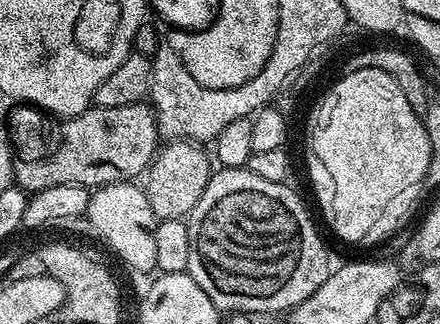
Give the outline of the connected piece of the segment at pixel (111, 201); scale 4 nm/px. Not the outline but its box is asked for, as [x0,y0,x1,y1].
[87,182,158,270]

